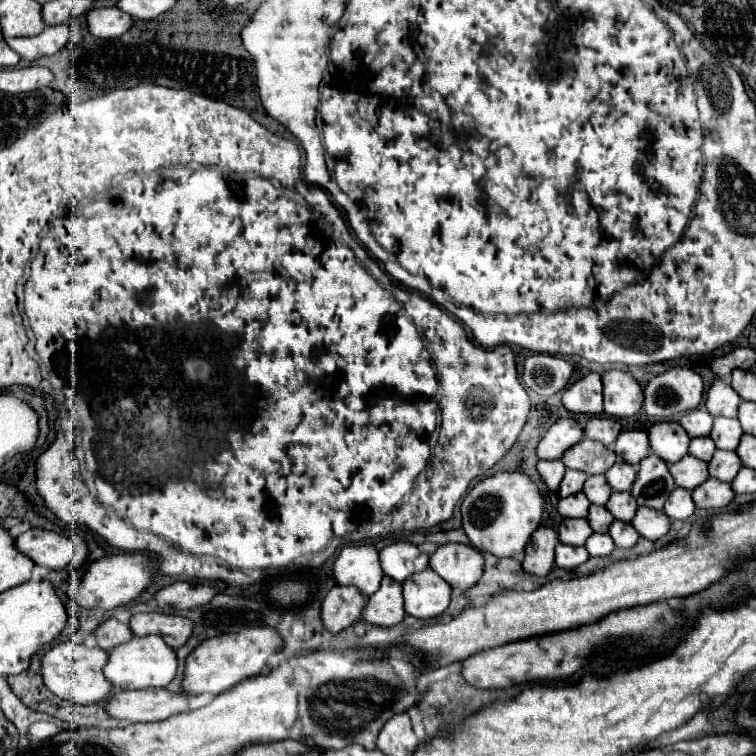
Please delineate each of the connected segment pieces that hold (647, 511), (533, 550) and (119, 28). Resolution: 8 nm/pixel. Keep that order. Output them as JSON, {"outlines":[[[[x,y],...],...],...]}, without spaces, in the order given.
{"outlines":[[[[639,507],[635,517],[631,519],[631,525],[639,531],[641,537],[657,541],[669,533],[669,517],[665,511],[655,511],[651,507]]],[[[539,527],[531,537],[531,543],[525,547],[523,569],[539,577],[549,575],[555,563],[557,543],[559,543],[559,537],[551,527]]],[[[101,7],[101,9],[91,9],[87,13],[87,27],[89,33],[101,39],[113,39],[121,37],[133,27],[135,19],[121,11],[119,7]]]]}

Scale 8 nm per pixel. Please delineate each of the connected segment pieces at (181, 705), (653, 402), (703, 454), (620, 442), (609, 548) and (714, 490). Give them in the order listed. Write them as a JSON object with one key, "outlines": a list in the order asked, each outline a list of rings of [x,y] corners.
{"outlines":[[[[163,687],[147,691],[121,691],[107,703],[107,713],[119,721],[163,721],[189,711],[189,697]]],[[[673,367],[645,387],[643,409],[649,417],[671,417],[695,409],[703,399],[703,379],[687,367]]],[[[695,437],[691,439],[691,445],[689,445],[689,455],[695,455],[697,459],[703,459],[703,461],[709,461],[715,453],[715,443],[713,439],[709,437]]],[[[627,429],[615,441],[615,453],[631,465],[639,465],[649,455],[649,435],[645,429]]],[[[593,533],[587,543],[585,543],[587,551],[591,557],[607,557],[613,553],[615,543],[611,539],[611,535],[601,535],[601,533]]],[[[715,477],[707,479],[707,483],[701,483],[695,491],[693,491],[693,501],[697,507],[701,509],[723,509],[723,507],[715,507],[715,505],[729,505],[735,497],[735,491],[731,491],[731,483],[723,483]]]]}

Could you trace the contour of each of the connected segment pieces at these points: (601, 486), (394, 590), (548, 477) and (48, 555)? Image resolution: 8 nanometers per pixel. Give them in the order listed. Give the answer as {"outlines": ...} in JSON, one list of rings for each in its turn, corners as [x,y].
{"outlines":[[[[591,475],[583,487],[583,493],[587,493],[589,501],[595,505],[605,505],[613,493],[613,489],[609,487],[605,475]]],[[[383,577],[379,591],[375,591],[367,599],[367,607],[363,611],[363,619],[371,625],[393,627],[405,619],[403,605],[403,585],[395,583],[395,579]]],[[[545,459],[545,461],[537,463],[537,471],[541,473],[541,477],[547,483],[547,487],[557,491],[559,483],[561,483],[561,479],[565,475],[565,465],[563,465],[561,459]]],[[[31,529],[19,535],[15,539],[15,545],[37,565],[47,565],[51,569],[83,565],[89,557],[89,547],[85,539],[67,537],[47,529]]]]}

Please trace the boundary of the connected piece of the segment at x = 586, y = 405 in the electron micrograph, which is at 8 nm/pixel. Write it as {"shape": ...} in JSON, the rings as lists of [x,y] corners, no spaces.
{"shape":[[[589,373],[563,393],[563,405],[573,413],[603,413],[603,383],[599,373]]]}

